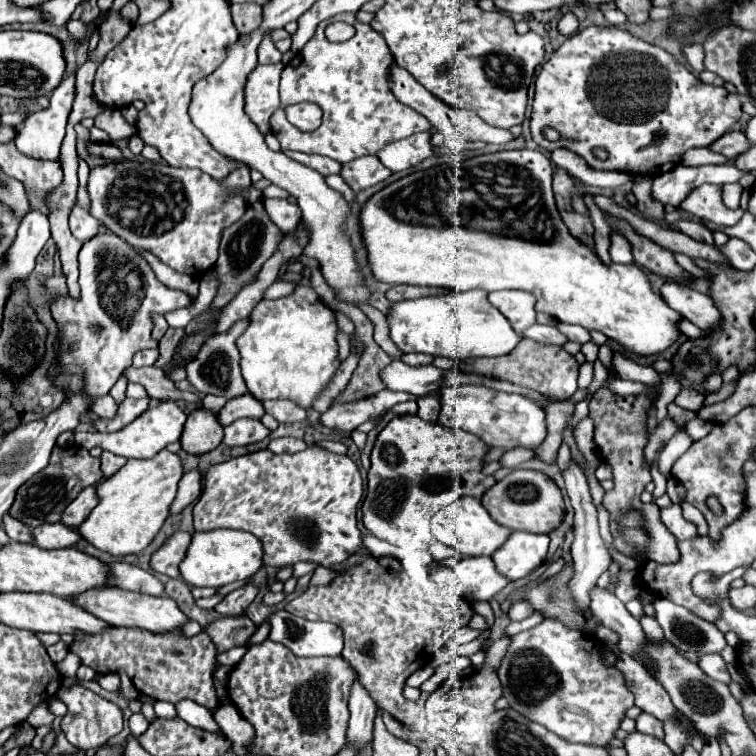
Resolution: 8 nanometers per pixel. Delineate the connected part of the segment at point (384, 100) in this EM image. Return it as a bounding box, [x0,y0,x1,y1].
[271,12,431,164]

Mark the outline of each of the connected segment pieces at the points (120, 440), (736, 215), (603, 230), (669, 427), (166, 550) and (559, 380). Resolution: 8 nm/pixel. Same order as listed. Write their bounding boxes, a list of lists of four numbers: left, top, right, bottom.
[[75,400,187,458],[681,184,743,226],[584,194,612,264],[645,416,679,468],[151,532,191,578],[459,338,579,398]]

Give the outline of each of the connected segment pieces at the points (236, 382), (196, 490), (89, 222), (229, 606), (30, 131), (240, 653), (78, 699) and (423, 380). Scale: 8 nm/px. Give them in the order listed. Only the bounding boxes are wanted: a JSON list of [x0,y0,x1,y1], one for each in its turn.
[[185,318,251,400],[171,468,201,514],[69,206,97,242],[217,584,259,616],[15,73,76,160],[219,646,247,666],[57,686,123,750],[383,360,449,396]]

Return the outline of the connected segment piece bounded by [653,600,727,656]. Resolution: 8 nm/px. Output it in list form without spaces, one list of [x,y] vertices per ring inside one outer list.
[[[669,600],[653,602],[653,606],[657,612],[657,622],[665,632],[665,640],[677,650],[689,650],[703,656],[721,654],[727,646],[725,634],[715,624],[701,620],[693,612],[687,612],[687,608],[683,610]]]

